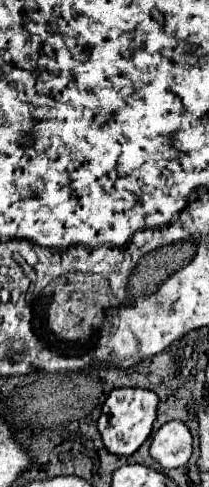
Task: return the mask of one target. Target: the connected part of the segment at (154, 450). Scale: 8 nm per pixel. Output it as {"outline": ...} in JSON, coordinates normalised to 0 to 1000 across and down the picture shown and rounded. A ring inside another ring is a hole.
{"outline":[[[809,864],[722,897],[713,930],[780,963],[837,963],[914,938],[914,889],[876,864]]]}

